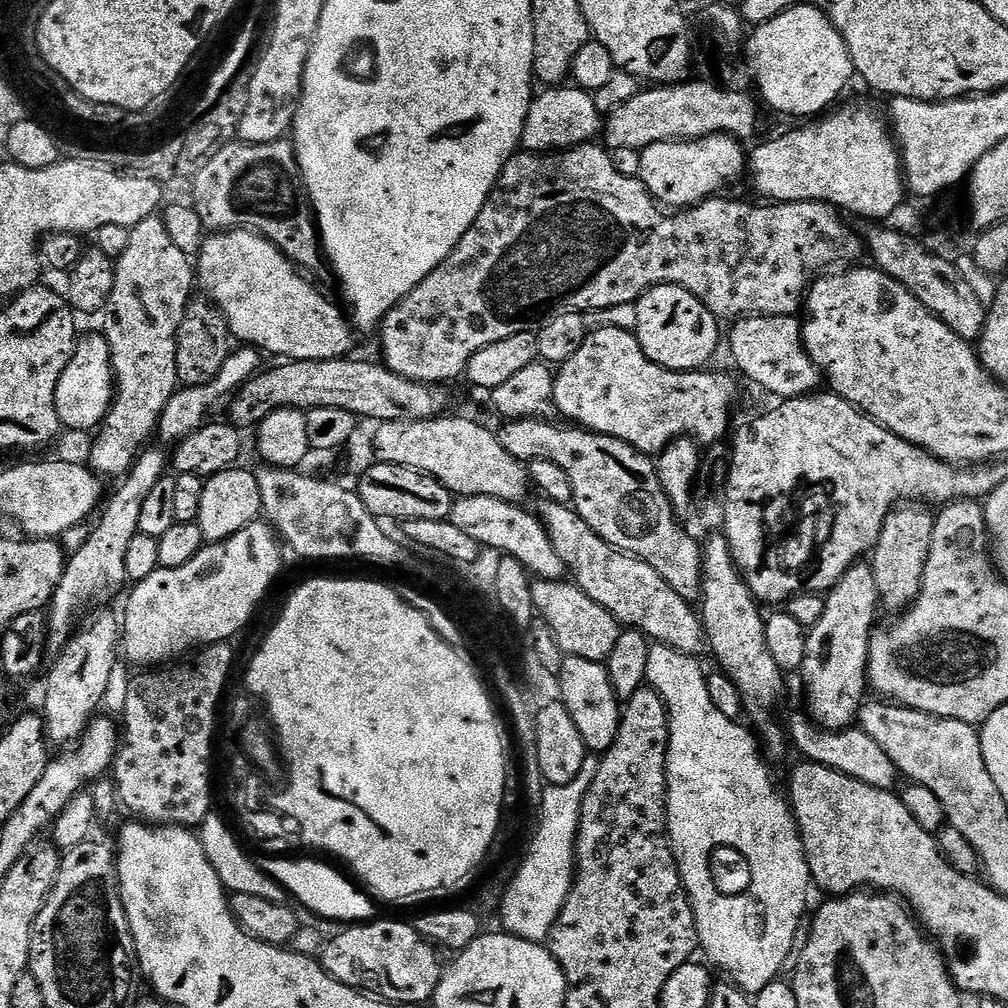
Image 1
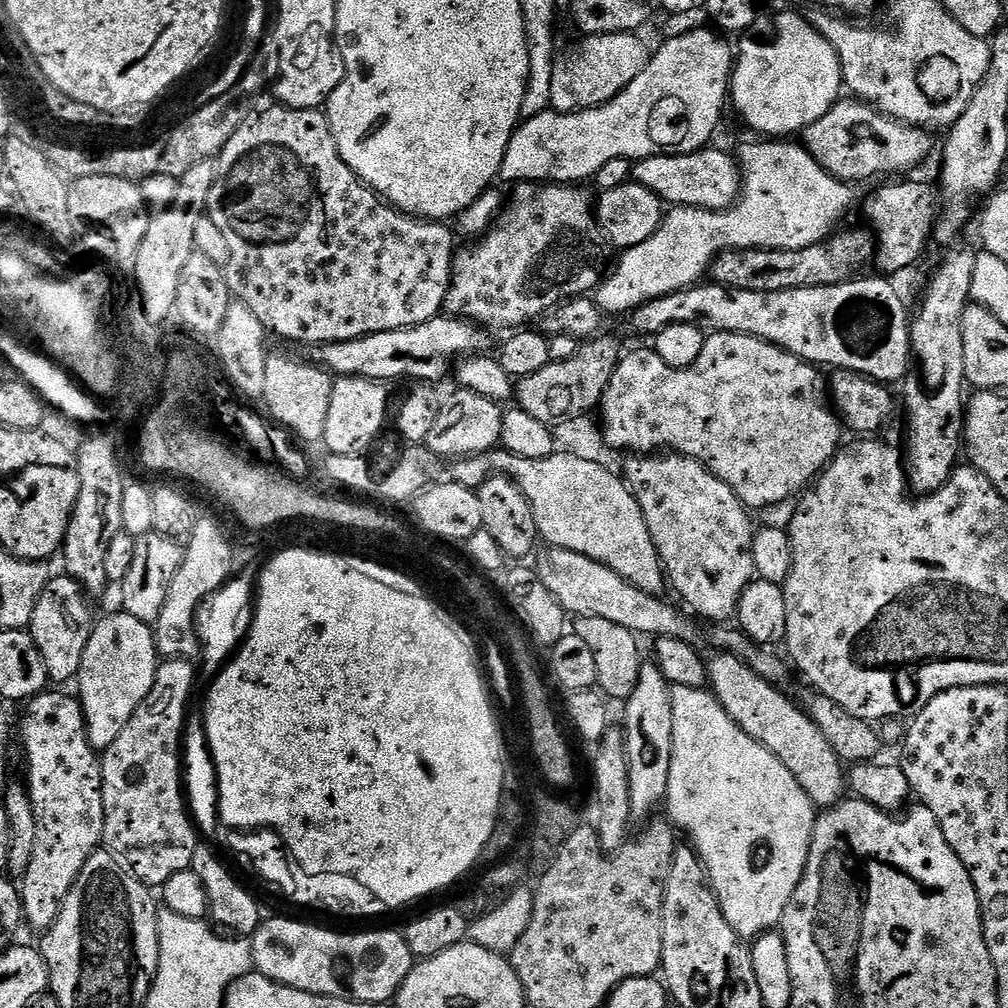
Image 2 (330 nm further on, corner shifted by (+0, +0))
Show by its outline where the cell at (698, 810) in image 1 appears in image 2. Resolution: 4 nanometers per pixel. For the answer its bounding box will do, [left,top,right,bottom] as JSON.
[666,685,818,938]

